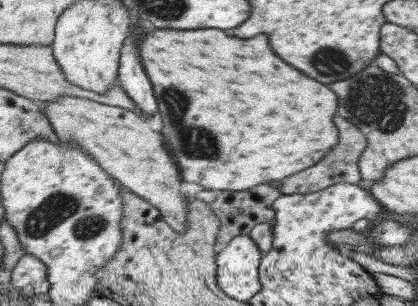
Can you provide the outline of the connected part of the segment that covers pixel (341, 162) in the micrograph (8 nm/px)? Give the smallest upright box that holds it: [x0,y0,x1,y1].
[279,116,366,194]

